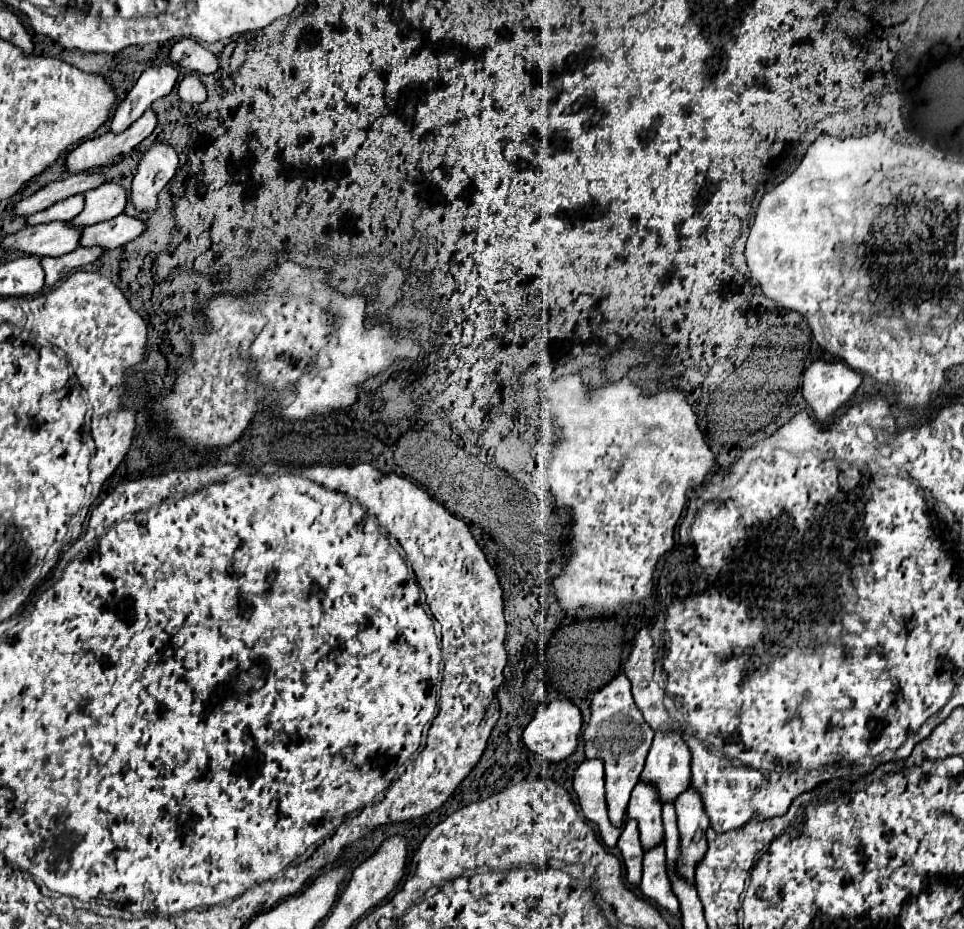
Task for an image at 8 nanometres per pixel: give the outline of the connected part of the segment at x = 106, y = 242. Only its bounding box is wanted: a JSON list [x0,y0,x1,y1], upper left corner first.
[81,214,145,250]

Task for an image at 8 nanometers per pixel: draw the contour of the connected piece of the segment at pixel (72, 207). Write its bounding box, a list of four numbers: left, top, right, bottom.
[27,194,85,226]

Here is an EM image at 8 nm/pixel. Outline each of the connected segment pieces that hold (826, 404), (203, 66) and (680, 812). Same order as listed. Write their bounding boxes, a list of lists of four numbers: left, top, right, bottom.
[[803,362,861,424],[171,38,219,74],[675,786,709,880]]

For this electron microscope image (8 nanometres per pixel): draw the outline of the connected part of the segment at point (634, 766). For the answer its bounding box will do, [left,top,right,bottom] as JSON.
[583,674,653,826]

